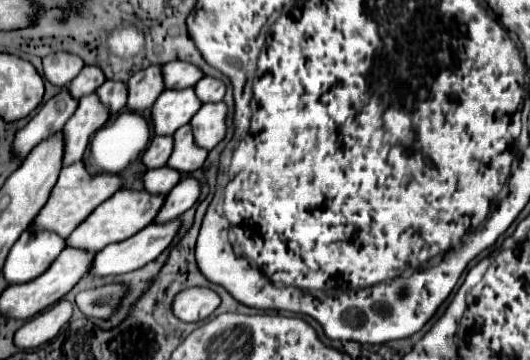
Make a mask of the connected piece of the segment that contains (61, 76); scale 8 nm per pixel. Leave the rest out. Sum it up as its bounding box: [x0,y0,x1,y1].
[43,53,83,87]

